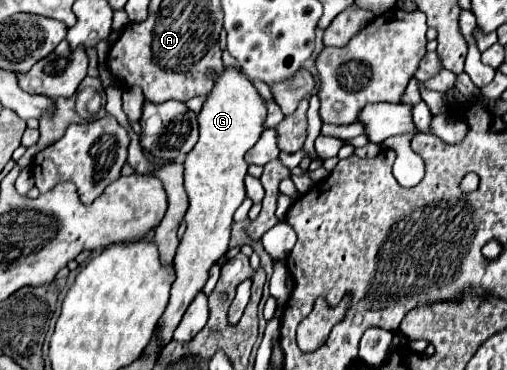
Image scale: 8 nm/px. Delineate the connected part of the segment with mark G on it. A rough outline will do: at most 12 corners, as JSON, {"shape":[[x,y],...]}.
{"shape":[[237,67],[211,71],[185,159],[187,231],[159,319],[169,343],[245,201],[265,101]]}

